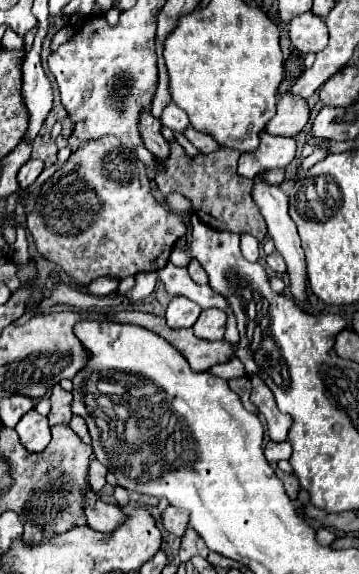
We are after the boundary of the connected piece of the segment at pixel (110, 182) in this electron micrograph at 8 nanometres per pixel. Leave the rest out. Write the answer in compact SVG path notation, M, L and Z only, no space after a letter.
M115 136L89 140L73 152L49 180L45 180L33 212L27 214L27 228L35 238L39 254L59 264L79 286L87 286L101 276L121 280L129 274L161 270L169 262L175 242L187 232L181 216L173 214L151 196L145 166L139 162L135 152L123 148Z

